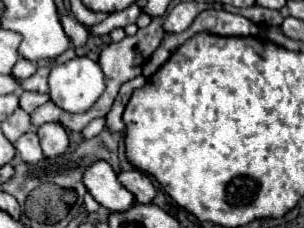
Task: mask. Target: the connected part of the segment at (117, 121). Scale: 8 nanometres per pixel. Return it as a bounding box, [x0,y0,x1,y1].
[106,76,146,132]

